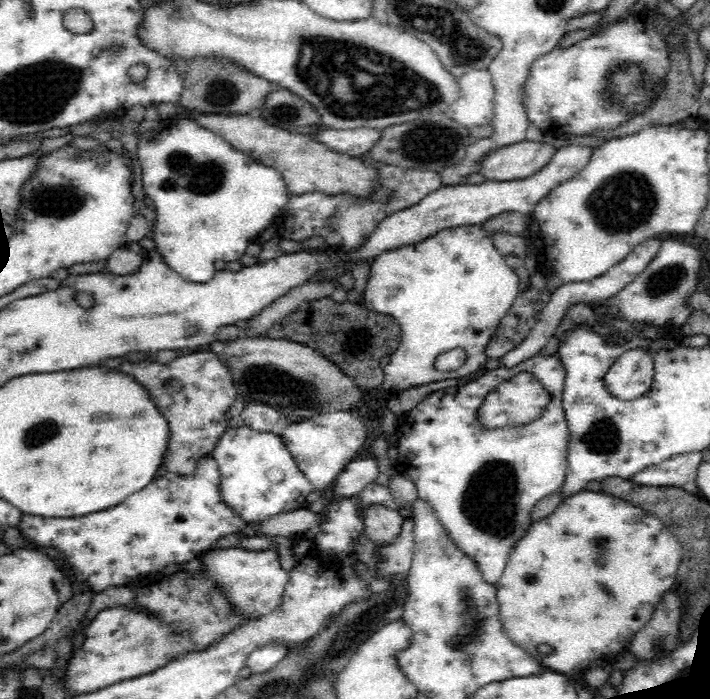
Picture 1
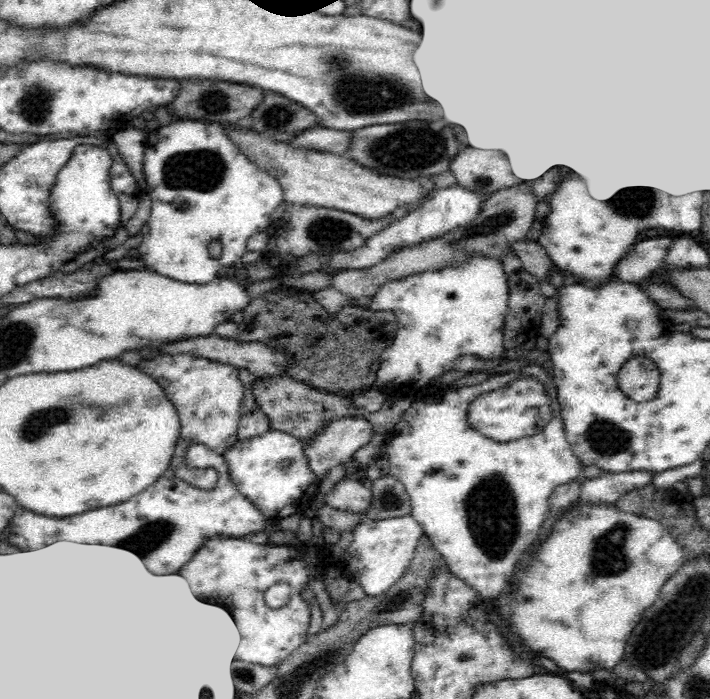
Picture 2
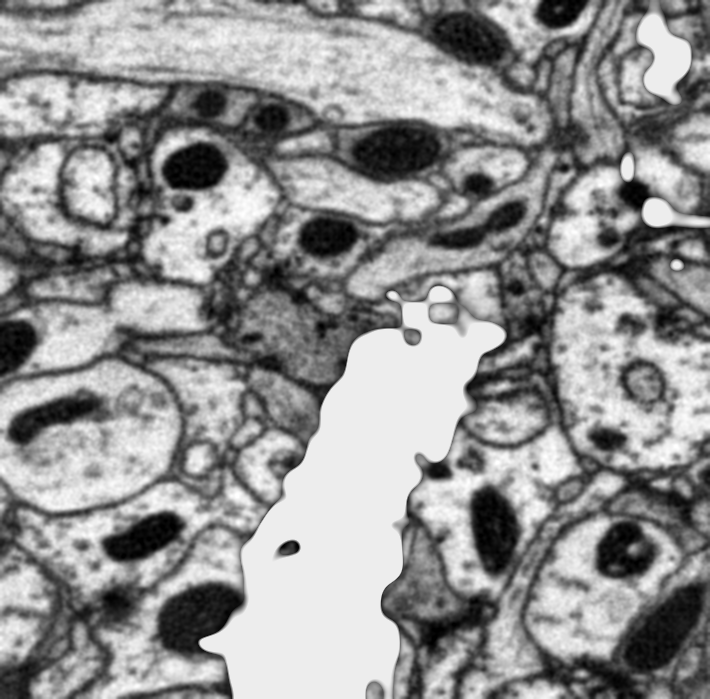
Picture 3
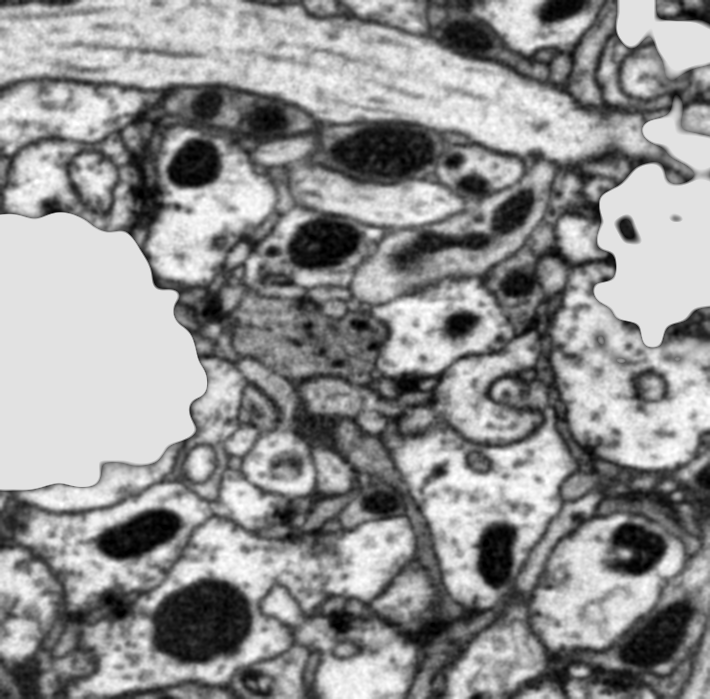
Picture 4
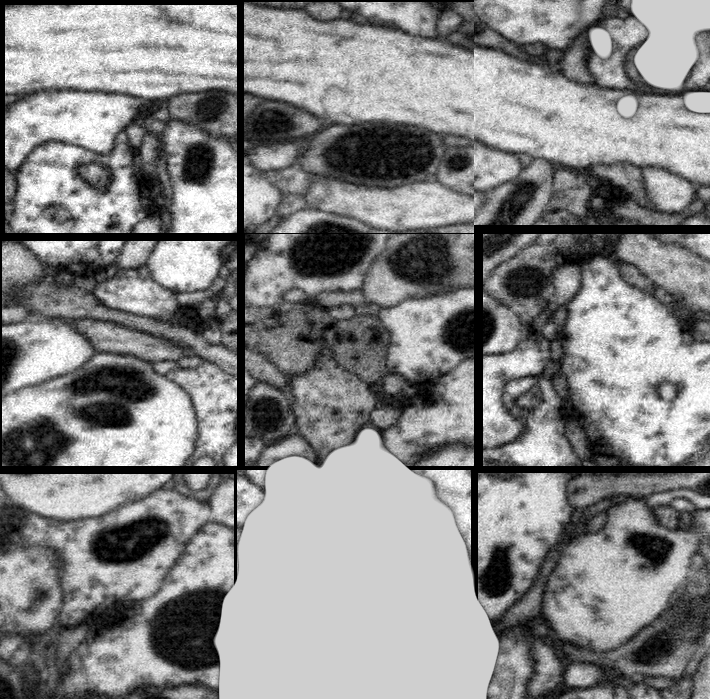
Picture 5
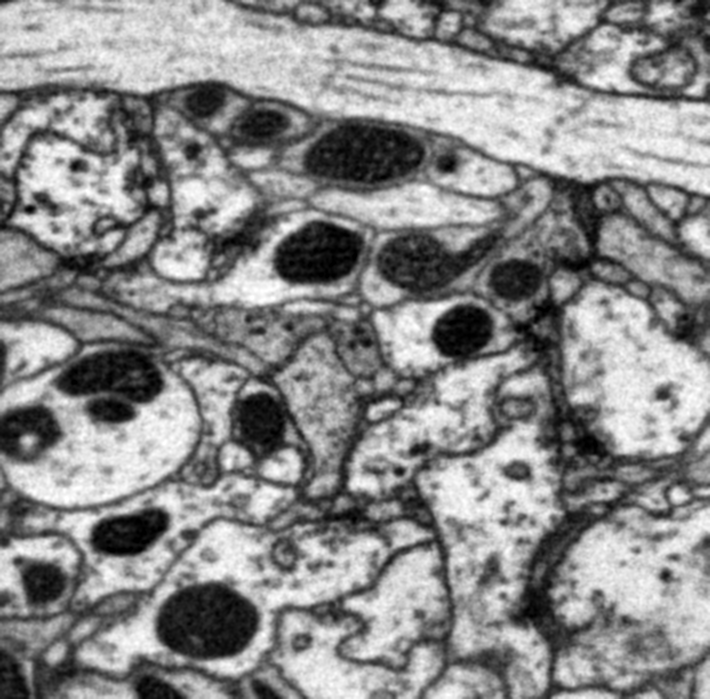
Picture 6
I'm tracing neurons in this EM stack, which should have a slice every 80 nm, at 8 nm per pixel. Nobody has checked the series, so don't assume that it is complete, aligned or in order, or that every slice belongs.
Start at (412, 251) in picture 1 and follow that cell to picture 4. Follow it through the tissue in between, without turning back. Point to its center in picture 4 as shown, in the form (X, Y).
(428, 331)

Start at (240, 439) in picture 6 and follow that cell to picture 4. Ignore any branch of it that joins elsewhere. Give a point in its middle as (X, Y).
(256, 409)

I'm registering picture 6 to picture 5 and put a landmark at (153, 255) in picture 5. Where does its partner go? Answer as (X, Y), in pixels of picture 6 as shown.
(151, 248)

